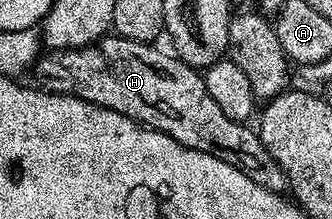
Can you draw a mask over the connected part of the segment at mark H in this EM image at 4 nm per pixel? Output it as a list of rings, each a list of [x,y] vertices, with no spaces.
[[[108,34],[90,47],[73,47],[66,51],[48,50],[34,64],[33,72],[40,79],[48,91],[55,91],[58,95],[76,95],[79,99],[89,101],[98,107],[113,109],[125,117],[135,119],[154,131],[165,133],[173,137],[173,141],[181,141],[189,149],[197,149],[201,153],[209,153],[213,157],[221,157],[221,161],[229,161],[229,165],[237,165],[257,185],[265,185],[265,189],[280,193],[288,190],[287,178],[273,161],[269,149],[259,139],[258,130],[252,129],[247,123],[238,123],[225,117],[224,111],[217,106],[217,101],[209,97],[209,89],[205,89],[203,75],[196,68],[187,63],[182,63],[174,54],[166,55],[158,51],[158,46],[150,43],[138,43],[132,39],[122,39],[120,35]]]

